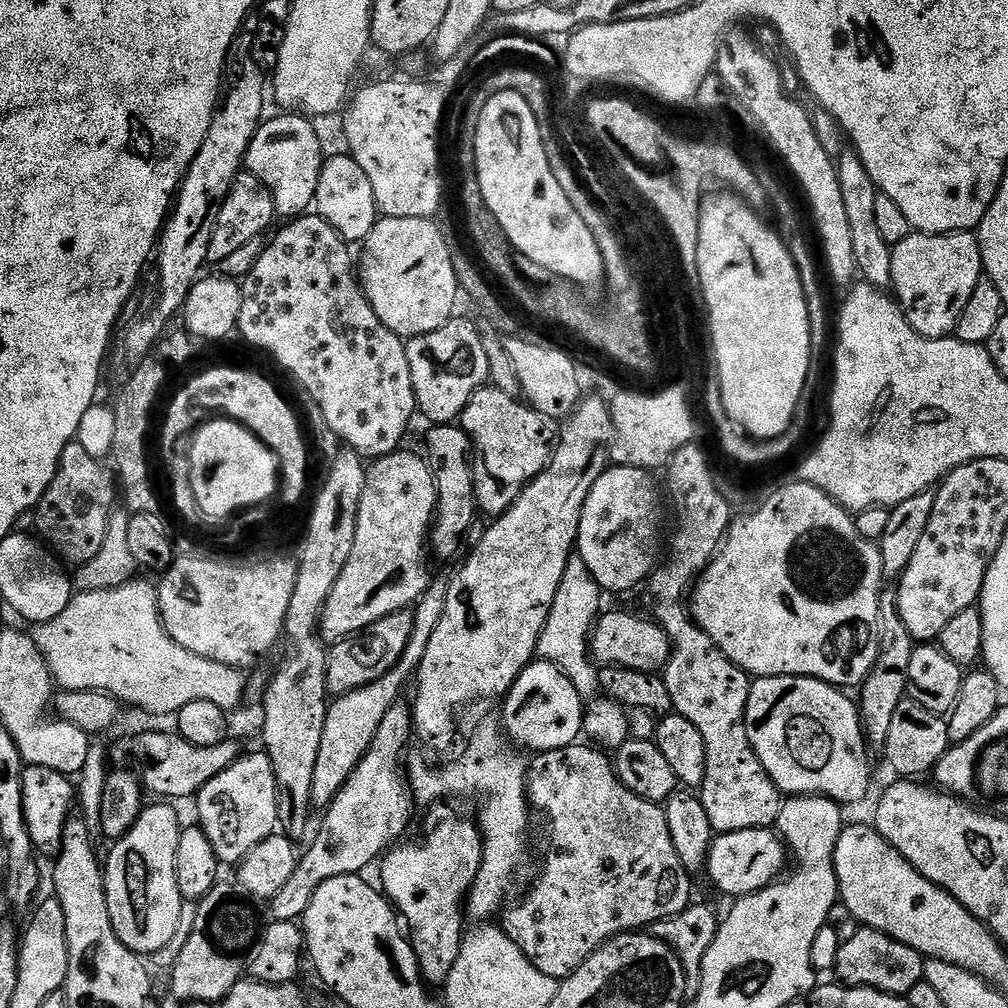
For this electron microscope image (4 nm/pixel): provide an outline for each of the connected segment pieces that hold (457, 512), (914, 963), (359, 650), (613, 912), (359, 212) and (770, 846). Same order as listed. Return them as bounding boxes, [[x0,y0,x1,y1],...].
[[426,423,478,560],[835,926,925,997],[326,610,414,697],[502,742,694,982],[314,154,378,246],[706,828,790,898]]

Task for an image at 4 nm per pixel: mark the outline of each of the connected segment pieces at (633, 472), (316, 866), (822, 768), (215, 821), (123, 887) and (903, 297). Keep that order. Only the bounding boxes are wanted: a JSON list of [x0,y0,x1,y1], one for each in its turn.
[[576,466,660,593],[270,698,414,921],[746,676,872,806],[195,750,280,865],[104,802,186,954],[891,230,984,340]]

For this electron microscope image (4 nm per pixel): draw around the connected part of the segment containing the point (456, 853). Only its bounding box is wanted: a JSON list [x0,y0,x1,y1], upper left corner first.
[378,803,484,986]

